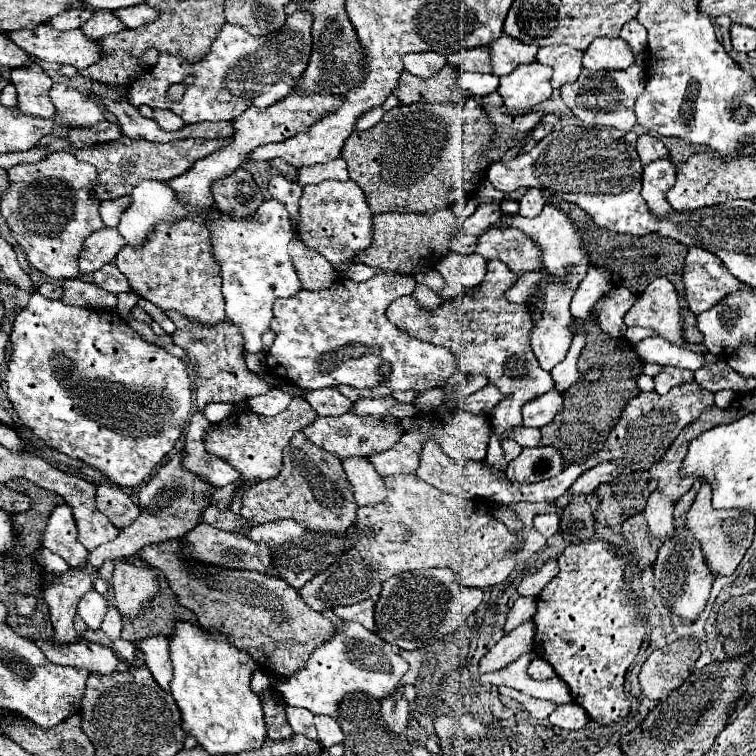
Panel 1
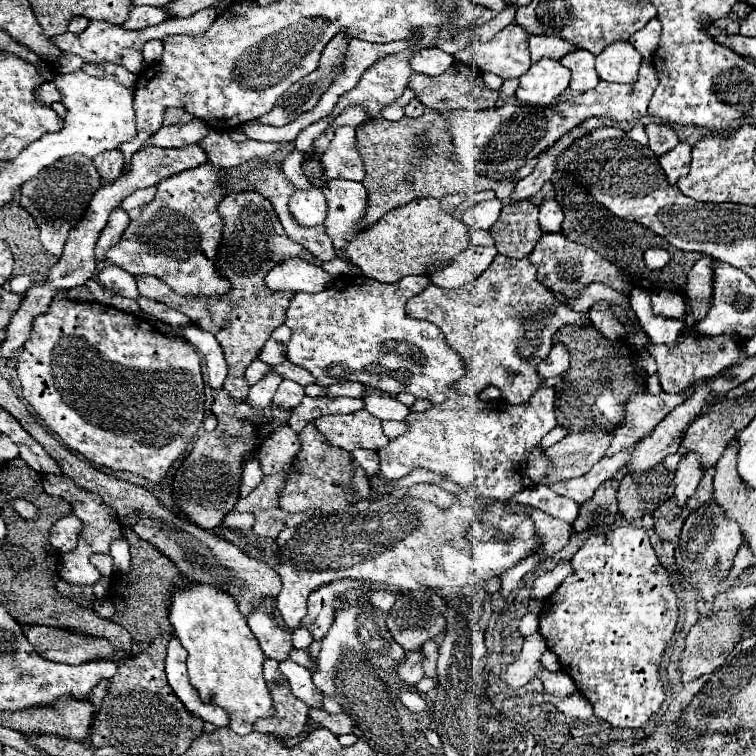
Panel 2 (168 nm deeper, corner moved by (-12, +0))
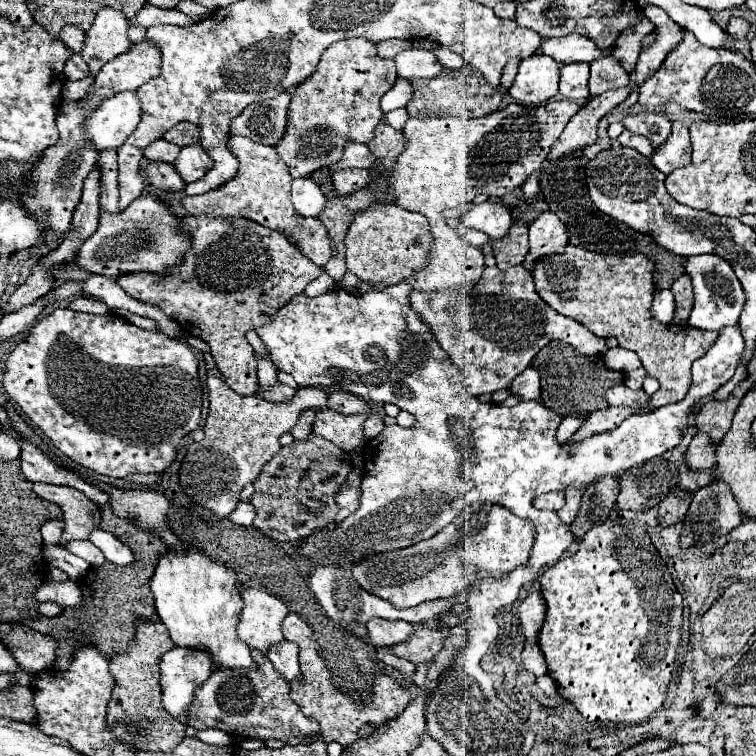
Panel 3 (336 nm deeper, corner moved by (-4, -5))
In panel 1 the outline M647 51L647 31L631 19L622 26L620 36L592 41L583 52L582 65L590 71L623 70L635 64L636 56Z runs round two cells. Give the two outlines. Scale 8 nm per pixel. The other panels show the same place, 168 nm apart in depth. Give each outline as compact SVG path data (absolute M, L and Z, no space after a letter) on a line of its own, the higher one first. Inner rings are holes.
M636 18L622 26L619 37L632 50L634 58L647 51L647 31Z
M621 37L599 38L583 52L582 65L590 71L623 70L635 64L632 50Z

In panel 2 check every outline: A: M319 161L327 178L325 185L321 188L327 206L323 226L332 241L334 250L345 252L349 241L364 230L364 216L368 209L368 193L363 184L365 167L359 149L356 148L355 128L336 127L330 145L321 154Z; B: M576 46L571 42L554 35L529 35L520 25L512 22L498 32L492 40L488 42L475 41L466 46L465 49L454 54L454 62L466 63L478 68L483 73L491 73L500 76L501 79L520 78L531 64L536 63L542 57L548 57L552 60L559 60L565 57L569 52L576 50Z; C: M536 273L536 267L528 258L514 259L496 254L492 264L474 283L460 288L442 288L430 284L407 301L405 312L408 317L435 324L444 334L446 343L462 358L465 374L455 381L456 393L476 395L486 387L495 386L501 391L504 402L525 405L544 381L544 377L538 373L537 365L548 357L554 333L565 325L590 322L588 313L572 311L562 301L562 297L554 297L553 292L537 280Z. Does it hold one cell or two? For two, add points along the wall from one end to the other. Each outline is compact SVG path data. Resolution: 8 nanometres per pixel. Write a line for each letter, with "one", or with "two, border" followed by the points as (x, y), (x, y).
A: two, border (327, 178), (339, 177), (362, 182)
B: two, border (531, 35), (527, 39), (527, 49), (531, 63)
C: one

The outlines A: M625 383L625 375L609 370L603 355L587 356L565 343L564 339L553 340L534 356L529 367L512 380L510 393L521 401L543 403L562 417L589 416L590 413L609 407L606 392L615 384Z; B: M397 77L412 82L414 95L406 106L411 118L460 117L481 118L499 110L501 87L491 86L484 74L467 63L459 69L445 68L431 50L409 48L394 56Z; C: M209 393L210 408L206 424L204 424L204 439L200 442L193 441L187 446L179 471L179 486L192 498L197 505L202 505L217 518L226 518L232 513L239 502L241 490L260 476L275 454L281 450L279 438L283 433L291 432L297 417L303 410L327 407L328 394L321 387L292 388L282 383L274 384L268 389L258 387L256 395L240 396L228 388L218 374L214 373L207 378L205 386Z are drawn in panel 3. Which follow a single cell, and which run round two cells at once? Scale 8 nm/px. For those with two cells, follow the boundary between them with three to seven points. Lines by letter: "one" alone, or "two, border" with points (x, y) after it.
A: two, border (529, 367), (531, 366), (539, 374), (542, 402)
B: two, border (443, 67), (434, 77), (416, 77), (410, 80)
C: two, border (295, 389), (290, 397), (278, 402), (273, 402), (256, 395)

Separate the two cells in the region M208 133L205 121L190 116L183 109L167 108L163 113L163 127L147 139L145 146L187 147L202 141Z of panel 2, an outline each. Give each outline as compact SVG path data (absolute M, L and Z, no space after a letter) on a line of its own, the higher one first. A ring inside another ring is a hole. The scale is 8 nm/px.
M167 108L163 113L163 126L186 123L187 121L192 121L192 119L194 119L194 116L190 116L183 109Z
M194 118L186 123L175 123L160 127L156 134L149 137L145 146L163 148L182 148L202 141L209 133L209 126L205 121Z

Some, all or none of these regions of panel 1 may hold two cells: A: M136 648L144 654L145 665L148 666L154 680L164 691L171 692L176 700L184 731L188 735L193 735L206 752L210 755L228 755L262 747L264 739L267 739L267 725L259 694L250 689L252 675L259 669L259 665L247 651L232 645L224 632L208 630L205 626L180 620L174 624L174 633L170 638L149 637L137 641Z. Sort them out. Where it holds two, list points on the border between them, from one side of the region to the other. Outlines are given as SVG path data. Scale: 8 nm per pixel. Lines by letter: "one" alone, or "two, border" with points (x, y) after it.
A: two, border (169, 638), (168, 650), (172, 663), (172, 677), (169, 682), (171, 691)

